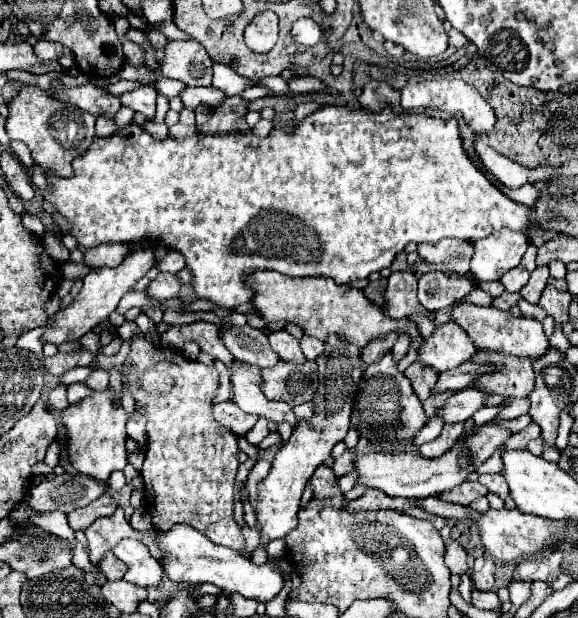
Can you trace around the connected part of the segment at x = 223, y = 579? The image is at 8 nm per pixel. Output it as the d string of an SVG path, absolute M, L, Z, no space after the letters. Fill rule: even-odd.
M143 508L135 510L133 518L131 518L131 526L135 530L141 532L151 532L157 538L159 548L165 552L163 558L163 570L167 572L167 576L173 582L179 584L189 584L189 586L197 586L203 582L215 584L219 586L225 594L241 594L245 598L253 598L257 602L269 602L271 598L275 598L281 588L283 588L283 574L279 570L273 568L273 562L285 554L285 544L283 540L275 540L271 542L271 546L267 548L269 552L269 560L263 566L257 566L251 562L251 558L241 556L239 552L231 550L231 548L223 548L223 546L215 546L209 538L203 538L203 534L199 534L197 530L191 530L191 526L175 526L171 528L167 534L155 530L151 526L151 514L147 514Z

